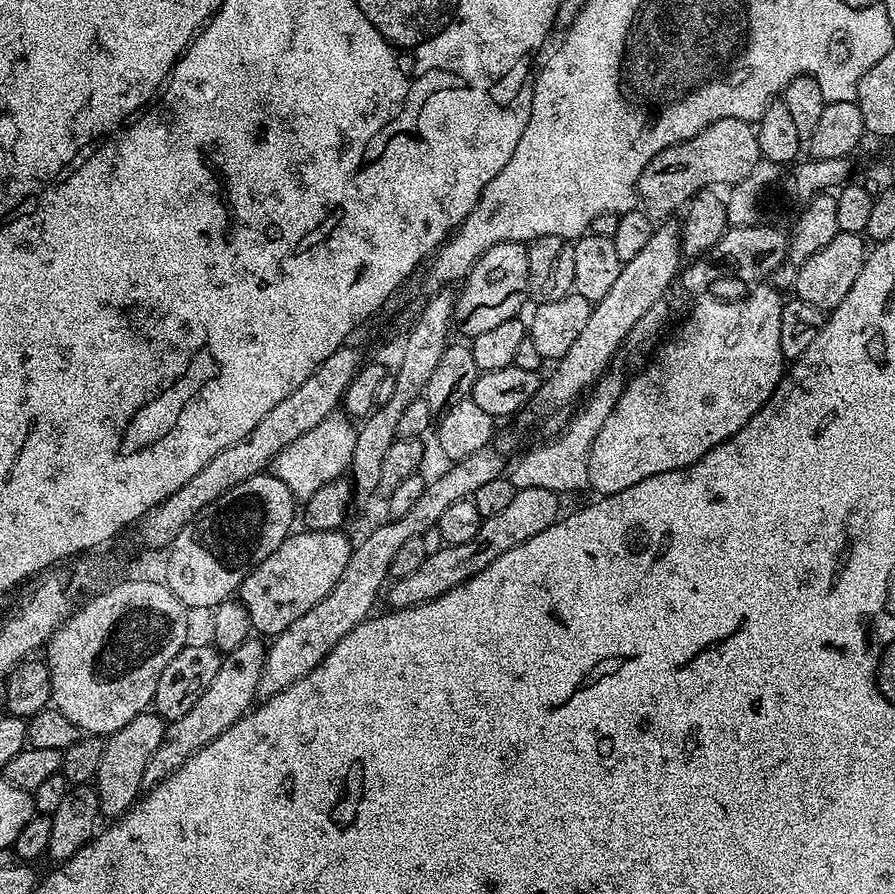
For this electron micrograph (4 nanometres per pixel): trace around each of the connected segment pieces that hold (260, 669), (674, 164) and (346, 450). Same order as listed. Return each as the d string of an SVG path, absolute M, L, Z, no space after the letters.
M249 638L242 642L233 652L227 653L218 666L218 674L214 674L214 682L206 686L202 698L182 714L182 718L171 721L164 729L162 742L158 742L158 750L149 758L144 775L144 784L151 786L165 780L171 772L177 772L198 750L202 750L218 734L222 734L234 722L243 718L244 713L253 707L257 699L256 691L260 688L260 680L265 679L264 663L268 653L263 639Z
M722 118L694 134L694 138L683 140L681 144L670 146L650 158L638 178L636 194L639 207L653 221L663 221L671 217L668 216L671 212L679 213L699 192L720 186L716 184L731 186L742 182L742 178L746 178L761 159L756 128L747 120Z
M333 414L327 416L322 422L318 422L318 426L314 426L314 430L302 434L302 438L294 438L294 442L290 442L290 446L286 446L278 453L270 465L271 475L284 482L288 489L296 495L297 501L308 500L317 490L322 490L322 486L326 486L326 482L337 480L349 471L354 454L356 430L357 425L347 415Z

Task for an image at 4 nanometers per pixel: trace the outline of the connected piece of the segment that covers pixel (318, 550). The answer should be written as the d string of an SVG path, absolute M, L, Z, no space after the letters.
M340 530L293 531L270 558L262 558L262 562L246 574L238 589L238 599L246 606L253 629L261 637L275 638L290 626L290 622L298 622L302 614L314 610L314 606L334 590L338 578L342 578L342 570L346 570L346 562L350 562L354 547L353 541L348 541L342 533Z

